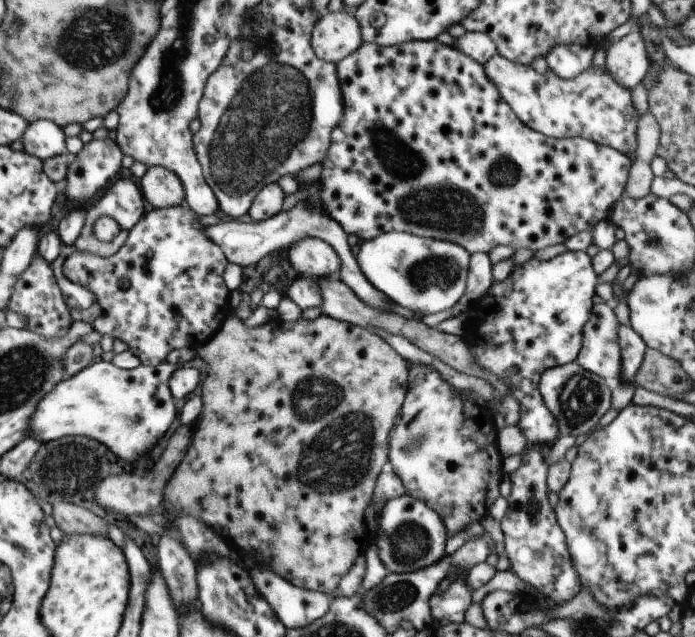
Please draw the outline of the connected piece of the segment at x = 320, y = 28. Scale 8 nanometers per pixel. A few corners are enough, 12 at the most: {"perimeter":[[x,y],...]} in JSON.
{"perimeter":[[346,11],[325,12],[312,29],[316,56],[334,65],[362,44]]}

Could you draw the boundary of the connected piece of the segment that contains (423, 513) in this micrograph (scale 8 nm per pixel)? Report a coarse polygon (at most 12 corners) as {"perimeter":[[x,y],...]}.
{"perimeter":[[424,500],[386,502],[378,556],[390,573],[446,555],[448,532]]}

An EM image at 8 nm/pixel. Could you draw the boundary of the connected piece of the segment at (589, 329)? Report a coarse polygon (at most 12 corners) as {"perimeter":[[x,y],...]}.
{"perimeter":[[594,304],[575,360],[600,378],[620,378],[618,318]]}

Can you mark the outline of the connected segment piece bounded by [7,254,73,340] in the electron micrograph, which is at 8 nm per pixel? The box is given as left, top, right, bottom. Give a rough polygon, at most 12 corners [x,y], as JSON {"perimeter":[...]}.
{"perimeter":[[38,254],[7,308],[46,340],[73,321],[52,264]]}

